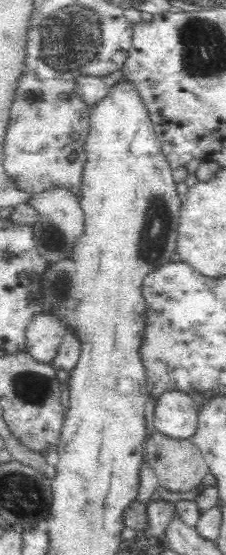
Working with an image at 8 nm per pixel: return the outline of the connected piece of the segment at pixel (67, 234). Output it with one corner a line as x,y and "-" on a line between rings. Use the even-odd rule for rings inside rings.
53,186
49,190
29,194
26,204
36,210
36,222
31,226
32,237
42,258
46,262
66,258
84,228
84,211
80,207
79,198
64,186

